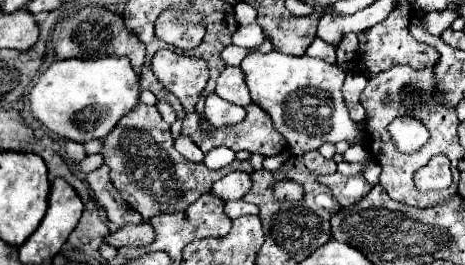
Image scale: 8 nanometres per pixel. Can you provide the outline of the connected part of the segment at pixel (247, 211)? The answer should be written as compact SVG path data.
M242 199L238 201L230 201L230 203L224 203L224 211L230 219L238 219L242 215L258 215L258 207L252 205L252 203L246 203Z

